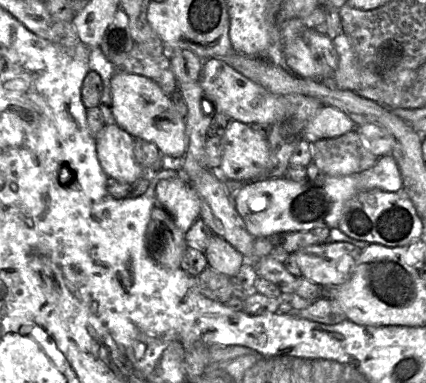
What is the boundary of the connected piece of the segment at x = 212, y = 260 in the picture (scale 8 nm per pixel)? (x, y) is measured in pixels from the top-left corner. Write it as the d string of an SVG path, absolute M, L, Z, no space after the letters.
M213 235L205 250L209 267L228 277L235 277L247 259L228 241Z

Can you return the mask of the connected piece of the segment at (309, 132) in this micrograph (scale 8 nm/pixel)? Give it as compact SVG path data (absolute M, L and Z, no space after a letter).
M323 105L307 122L303 131L303 139L313 143L319 139L343 135L355 127L355 123L343 111L334 106Z

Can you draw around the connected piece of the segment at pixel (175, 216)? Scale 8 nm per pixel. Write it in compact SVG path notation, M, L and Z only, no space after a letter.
M185 177L163 179L157 183L155 197L176 226L186 232L200 217L200 200Z

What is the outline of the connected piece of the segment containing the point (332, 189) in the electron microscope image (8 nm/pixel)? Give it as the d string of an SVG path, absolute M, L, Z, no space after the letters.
M382 156L369 169L347 176L323 175L315 180L292 181L284 176L245 183L233 201L247 231L253 237L269 237L275 233L311 231L319 227L338 229L346 203L360 192L380 189L401 192L403 181L396 160Z

